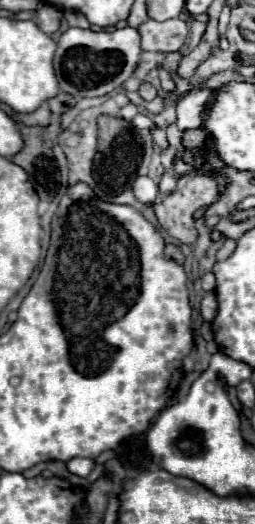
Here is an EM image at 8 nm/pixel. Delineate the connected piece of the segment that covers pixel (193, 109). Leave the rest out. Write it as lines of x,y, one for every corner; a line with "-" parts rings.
200,90
194,94
188,94
180,100
178,104
178,128
188,130
188,128
198,128
202,124
200,114
204,112
204,104
208,98
214,94
214,90

